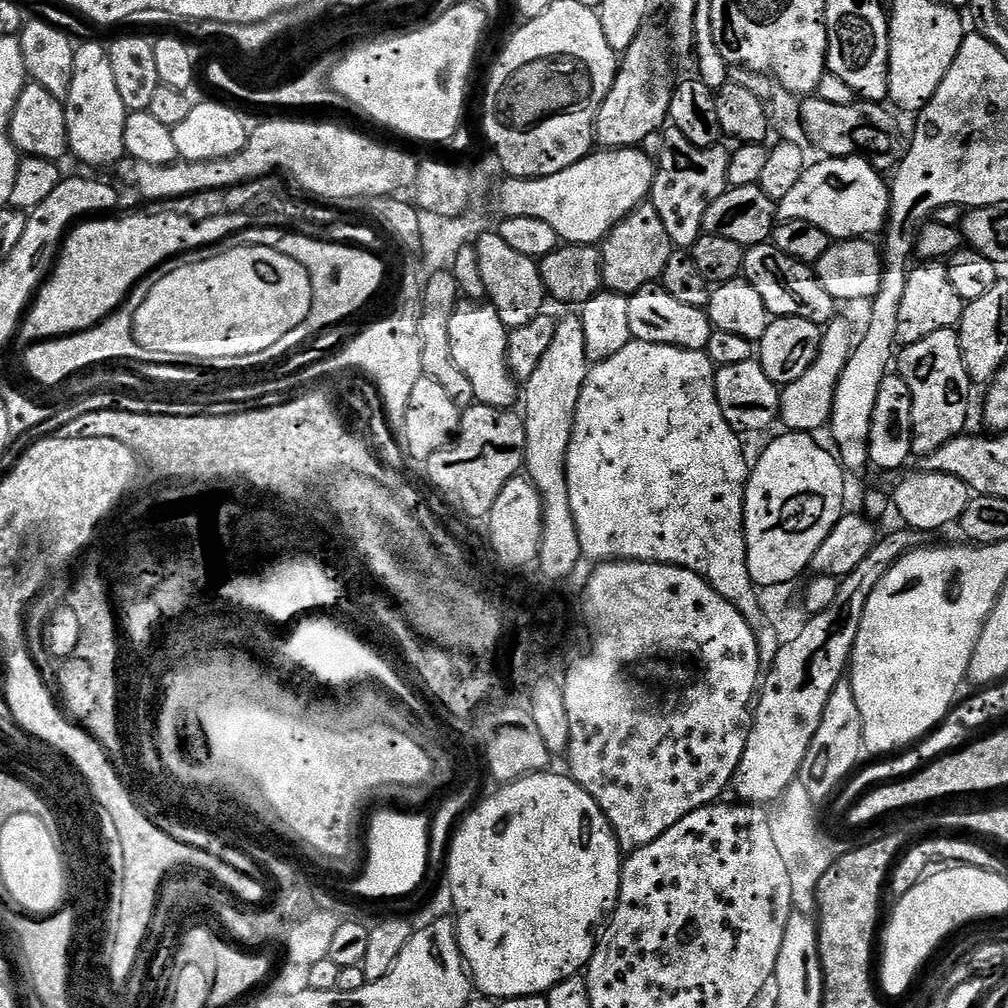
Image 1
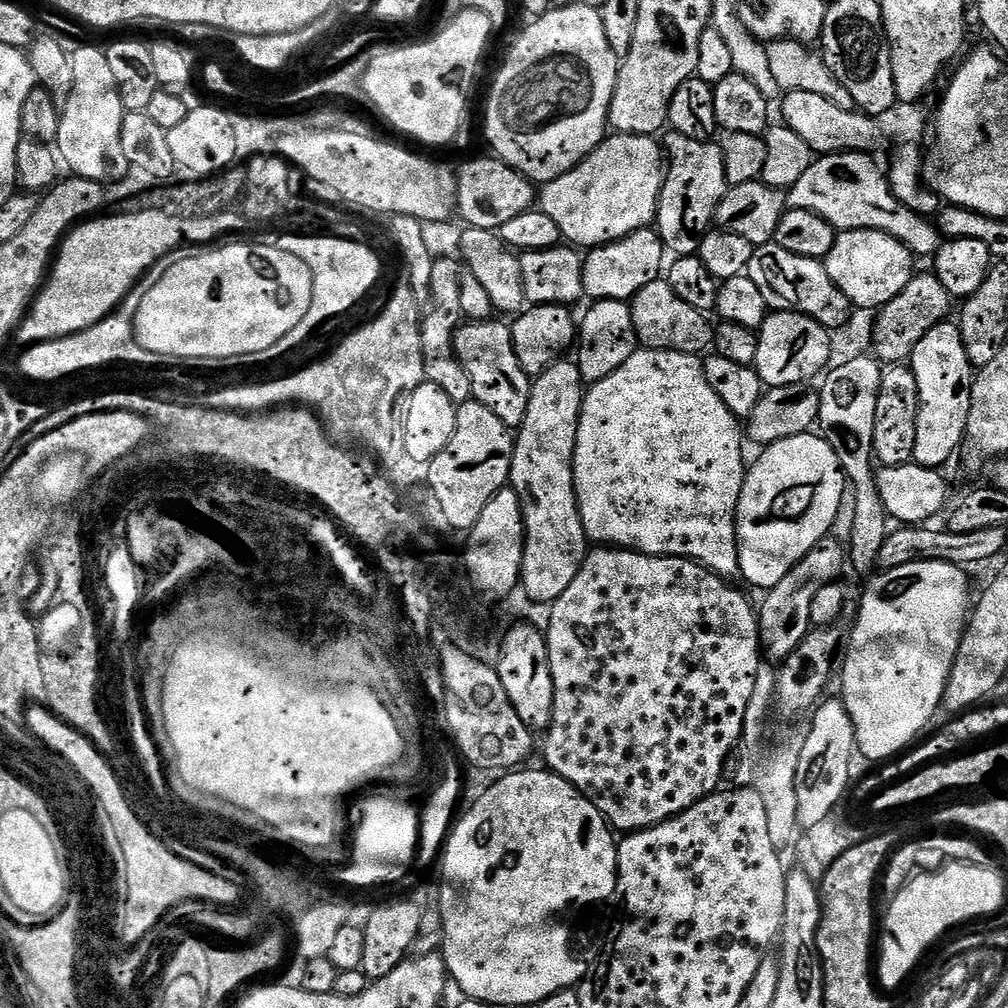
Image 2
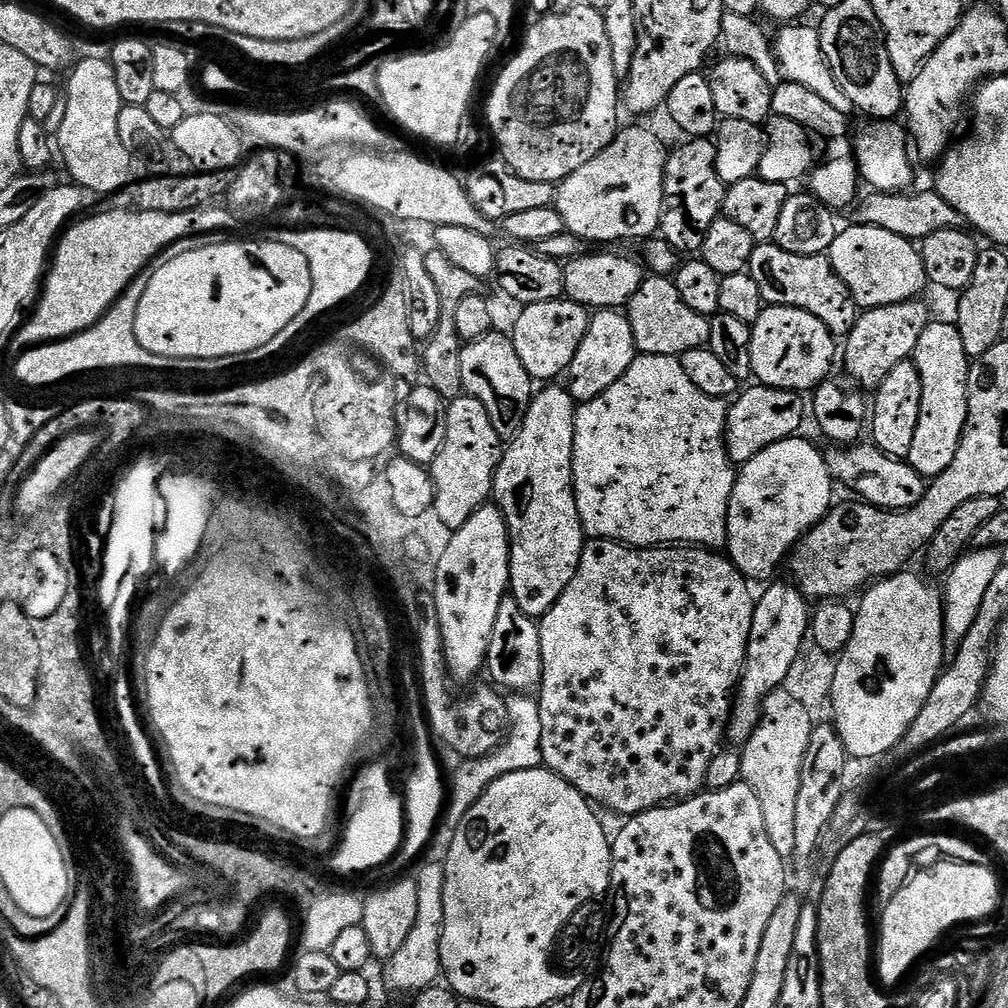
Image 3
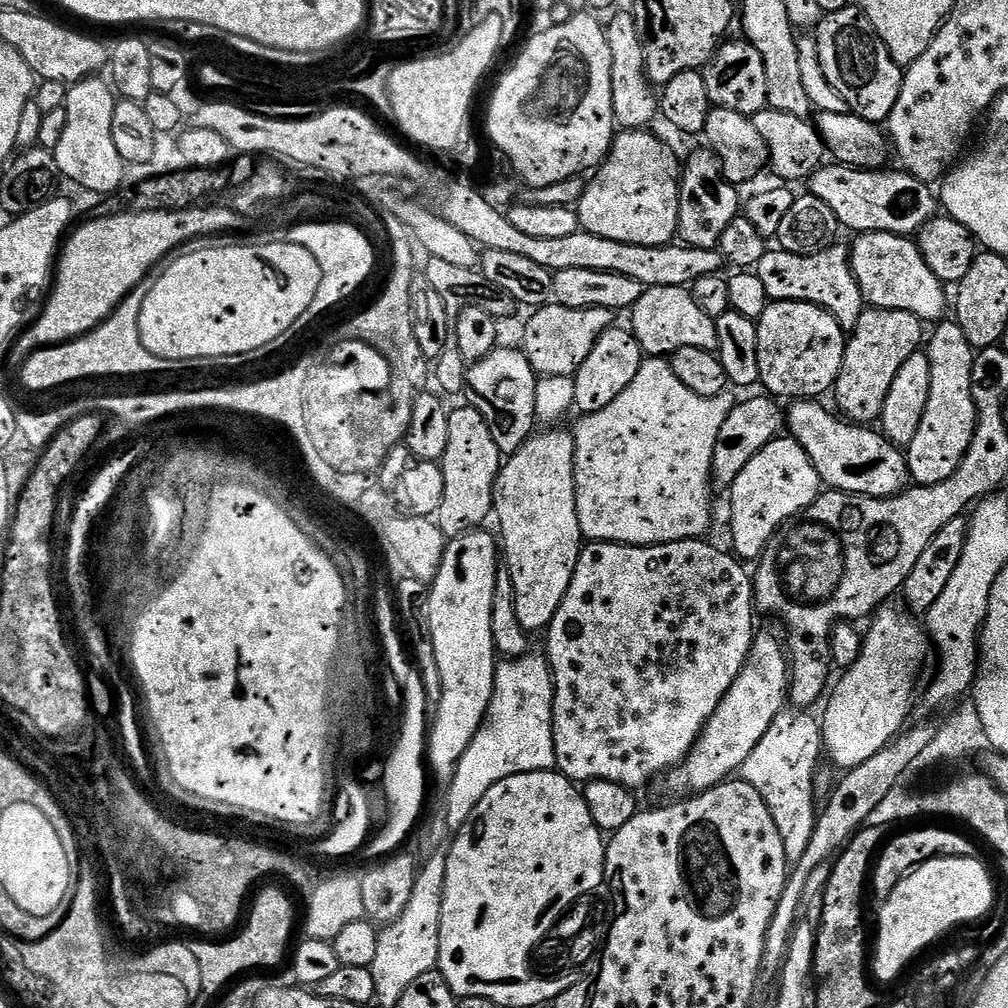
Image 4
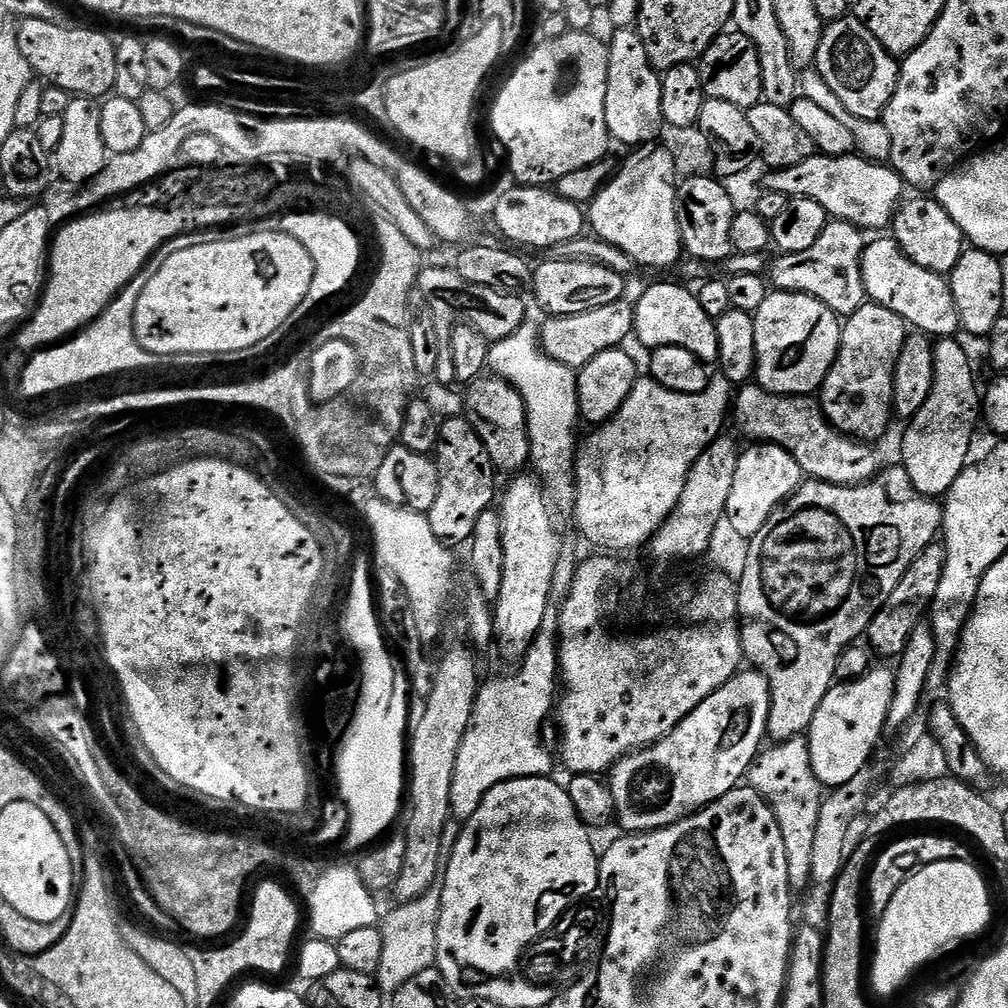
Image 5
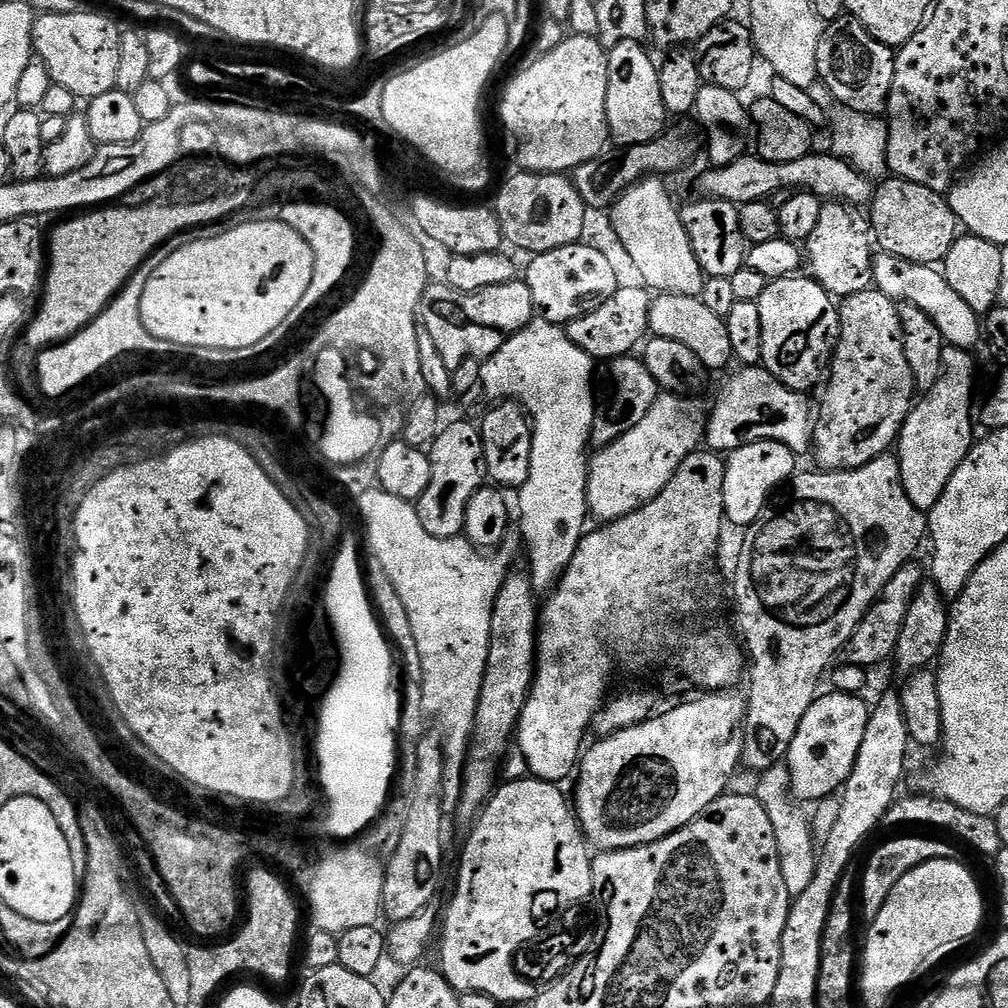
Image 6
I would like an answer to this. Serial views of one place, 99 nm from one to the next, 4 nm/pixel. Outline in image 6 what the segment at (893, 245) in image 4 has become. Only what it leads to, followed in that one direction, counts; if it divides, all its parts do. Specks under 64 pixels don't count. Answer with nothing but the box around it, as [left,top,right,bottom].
[872,254,982,350]

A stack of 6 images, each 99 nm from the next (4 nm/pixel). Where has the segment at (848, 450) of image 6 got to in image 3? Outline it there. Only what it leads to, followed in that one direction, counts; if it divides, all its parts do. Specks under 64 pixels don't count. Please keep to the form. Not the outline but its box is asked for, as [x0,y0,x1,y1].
[842,299,930,390]

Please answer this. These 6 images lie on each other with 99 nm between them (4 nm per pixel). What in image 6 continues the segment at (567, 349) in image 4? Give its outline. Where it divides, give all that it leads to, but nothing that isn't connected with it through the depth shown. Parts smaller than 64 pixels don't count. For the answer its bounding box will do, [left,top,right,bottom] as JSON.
[566,286,653,362]

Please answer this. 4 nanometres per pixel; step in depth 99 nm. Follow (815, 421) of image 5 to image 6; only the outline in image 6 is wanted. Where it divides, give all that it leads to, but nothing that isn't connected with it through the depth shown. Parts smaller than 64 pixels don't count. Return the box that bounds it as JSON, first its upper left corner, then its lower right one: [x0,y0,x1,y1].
[706,366,814,454]

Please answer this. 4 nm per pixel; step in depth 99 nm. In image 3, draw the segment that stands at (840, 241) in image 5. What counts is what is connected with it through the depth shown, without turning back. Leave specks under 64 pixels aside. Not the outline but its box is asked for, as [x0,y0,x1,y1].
[747,242,858,338]

